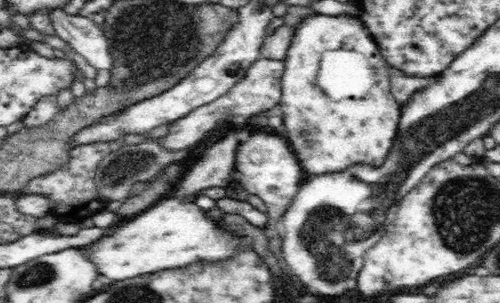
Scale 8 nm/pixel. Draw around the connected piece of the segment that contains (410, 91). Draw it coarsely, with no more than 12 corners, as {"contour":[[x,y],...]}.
{"contour":[[389,66],[391,92],[402,107],[417,92],[440,83],[440,74],[412,75]]}

